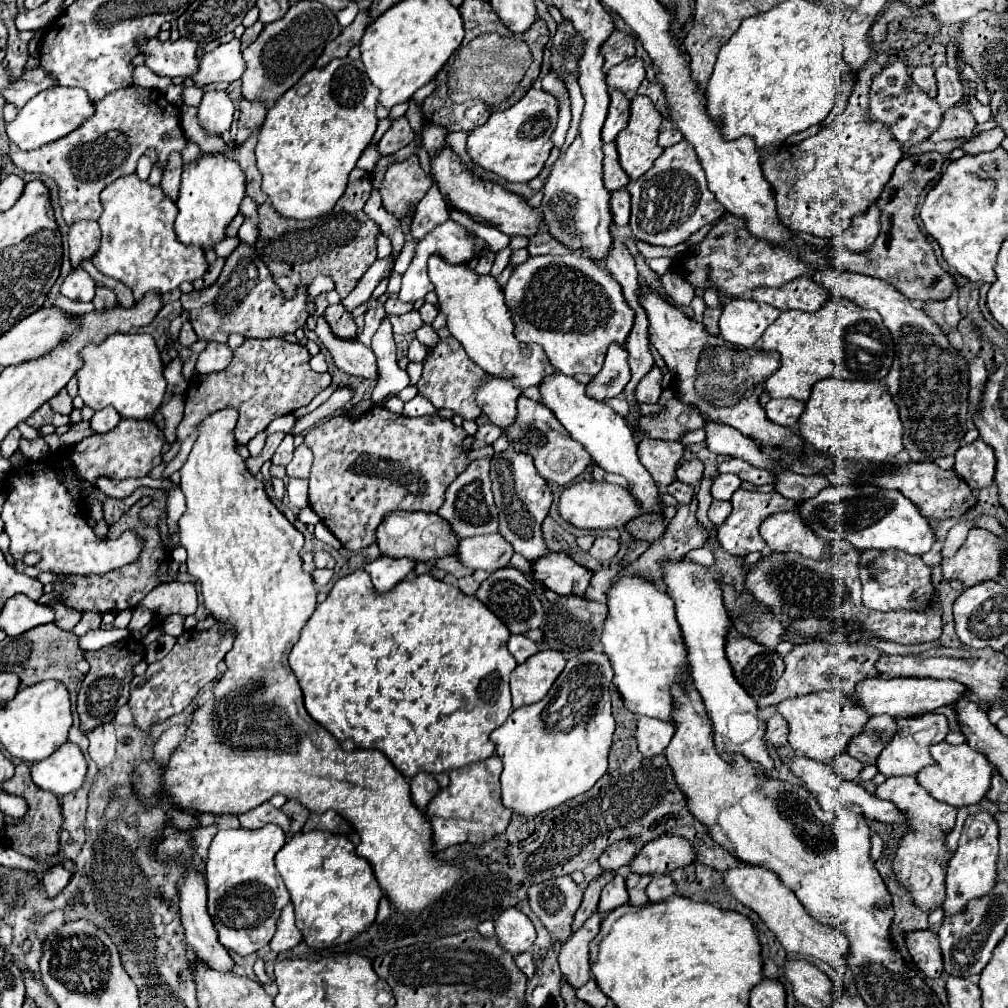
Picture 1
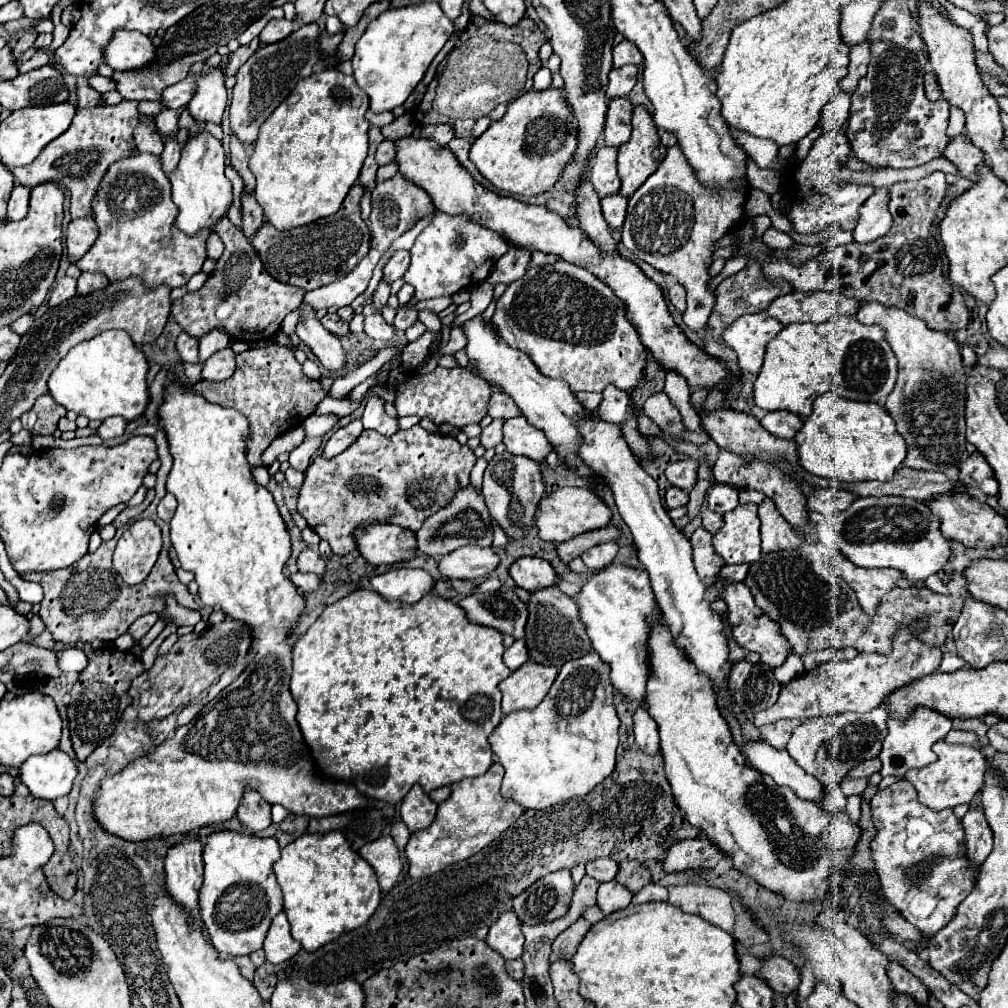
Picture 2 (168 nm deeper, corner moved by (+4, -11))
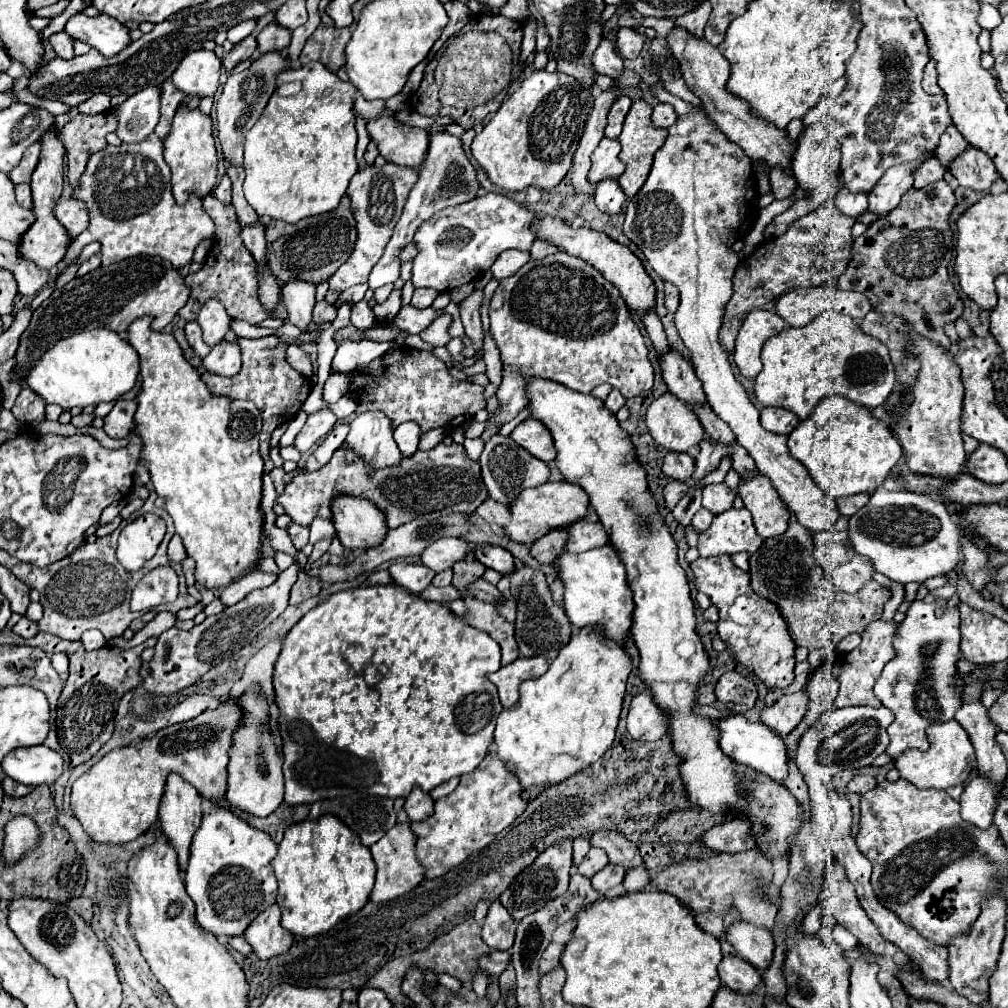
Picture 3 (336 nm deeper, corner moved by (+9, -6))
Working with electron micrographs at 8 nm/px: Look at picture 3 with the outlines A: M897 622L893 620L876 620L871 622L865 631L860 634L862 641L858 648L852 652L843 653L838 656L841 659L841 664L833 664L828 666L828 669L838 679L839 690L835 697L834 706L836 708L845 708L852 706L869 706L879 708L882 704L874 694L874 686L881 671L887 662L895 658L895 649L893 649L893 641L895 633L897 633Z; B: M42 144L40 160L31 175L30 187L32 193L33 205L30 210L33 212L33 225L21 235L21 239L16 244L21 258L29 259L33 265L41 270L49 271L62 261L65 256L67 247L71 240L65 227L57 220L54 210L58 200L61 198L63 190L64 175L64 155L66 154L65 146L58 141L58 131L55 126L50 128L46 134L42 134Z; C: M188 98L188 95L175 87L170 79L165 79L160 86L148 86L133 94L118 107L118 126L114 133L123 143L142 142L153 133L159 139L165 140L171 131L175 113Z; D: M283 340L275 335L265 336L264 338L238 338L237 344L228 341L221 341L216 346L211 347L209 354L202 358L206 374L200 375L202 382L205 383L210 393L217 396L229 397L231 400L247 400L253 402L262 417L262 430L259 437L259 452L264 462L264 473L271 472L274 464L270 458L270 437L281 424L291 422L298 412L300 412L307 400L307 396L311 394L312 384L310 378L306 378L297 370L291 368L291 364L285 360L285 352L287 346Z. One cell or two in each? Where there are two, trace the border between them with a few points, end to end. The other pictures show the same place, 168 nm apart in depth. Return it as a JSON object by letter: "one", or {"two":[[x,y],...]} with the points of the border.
{"A":"one","B":"one","C":{"two":[[160,86],[159,119],[154,127],[154,132]]},"D":{"two":[[236,344],[240,350],[240,369],[230,376],[206,374]]}}

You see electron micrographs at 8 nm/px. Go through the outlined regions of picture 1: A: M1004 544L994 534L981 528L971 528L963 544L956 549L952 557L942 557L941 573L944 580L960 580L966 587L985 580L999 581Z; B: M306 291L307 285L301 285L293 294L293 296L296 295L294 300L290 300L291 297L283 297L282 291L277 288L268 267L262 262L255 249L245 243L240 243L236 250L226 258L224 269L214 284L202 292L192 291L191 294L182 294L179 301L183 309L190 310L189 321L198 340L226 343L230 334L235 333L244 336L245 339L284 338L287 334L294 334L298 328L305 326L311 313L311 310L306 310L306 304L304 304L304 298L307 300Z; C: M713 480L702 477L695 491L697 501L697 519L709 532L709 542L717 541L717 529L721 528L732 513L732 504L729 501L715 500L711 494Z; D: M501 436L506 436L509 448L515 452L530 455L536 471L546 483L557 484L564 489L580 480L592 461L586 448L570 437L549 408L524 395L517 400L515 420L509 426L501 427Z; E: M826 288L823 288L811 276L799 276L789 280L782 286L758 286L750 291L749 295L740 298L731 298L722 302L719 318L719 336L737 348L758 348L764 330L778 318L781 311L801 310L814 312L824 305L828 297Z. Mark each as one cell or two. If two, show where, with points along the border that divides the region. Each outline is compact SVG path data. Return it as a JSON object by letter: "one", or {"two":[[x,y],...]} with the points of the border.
{"A":"one","B":"one","C":{"two":[[713,499],[706,514],[716,529]]},"D":"one","E":{"two":[[749,295],[752,299],[769,303],[780,311]]}}

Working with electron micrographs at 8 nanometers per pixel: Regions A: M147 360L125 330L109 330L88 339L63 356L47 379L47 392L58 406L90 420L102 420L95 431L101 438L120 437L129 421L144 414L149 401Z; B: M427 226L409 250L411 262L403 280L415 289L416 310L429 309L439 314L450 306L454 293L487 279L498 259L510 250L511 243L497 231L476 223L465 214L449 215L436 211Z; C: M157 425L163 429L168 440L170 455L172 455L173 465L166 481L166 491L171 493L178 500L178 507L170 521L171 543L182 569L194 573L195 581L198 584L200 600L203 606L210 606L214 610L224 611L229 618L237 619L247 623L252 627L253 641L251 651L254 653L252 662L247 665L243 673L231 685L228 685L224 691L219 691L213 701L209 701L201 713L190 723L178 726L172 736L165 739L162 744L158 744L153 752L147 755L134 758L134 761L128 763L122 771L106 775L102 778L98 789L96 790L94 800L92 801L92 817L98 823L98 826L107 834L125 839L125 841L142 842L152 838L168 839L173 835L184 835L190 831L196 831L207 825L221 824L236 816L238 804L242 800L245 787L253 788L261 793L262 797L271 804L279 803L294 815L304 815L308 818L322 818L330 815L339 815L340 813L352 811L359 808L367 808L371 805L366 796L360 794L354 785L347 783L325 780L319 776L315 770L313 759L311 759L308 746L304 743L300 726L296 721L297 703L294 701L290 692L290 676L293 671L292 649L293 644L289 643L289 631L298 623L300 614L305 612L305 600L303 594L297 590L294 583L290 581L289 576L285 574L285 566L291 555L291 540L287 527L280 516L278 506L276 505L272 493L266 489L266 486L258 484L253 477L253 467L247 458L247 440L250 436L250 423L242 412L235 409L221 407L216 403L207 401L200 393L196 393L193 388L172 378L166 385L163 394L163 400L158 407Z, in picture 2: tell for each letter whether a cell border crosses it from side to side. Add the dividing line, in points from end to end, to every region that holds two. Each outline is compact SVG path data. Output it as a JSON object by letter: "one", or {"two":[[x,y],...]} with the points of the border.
{"A":{"two":[[102,421],[113,415],[120,415],[128,421]]},"B":{"two":[[450,297],[441,295],[417,301]]},"C":"one"}

